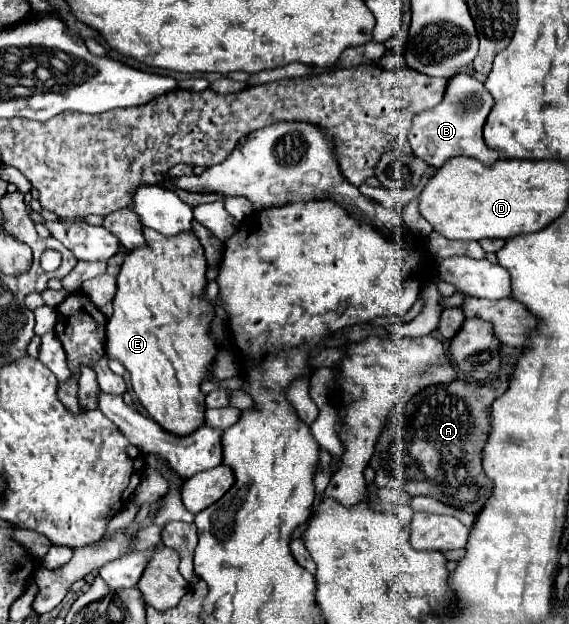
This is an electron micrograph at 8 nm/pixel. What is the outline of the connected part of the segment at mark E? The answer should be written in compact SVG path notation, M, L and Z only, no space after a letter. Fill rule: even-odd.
M143 228L145 246L131 250L117 274L117 294L113 298L113 316L107 320L107 344L105 354L109 360L117 360L131 374L131 386L147 414L163 426L167 432L185 436L203 426L205 396L199 390L201 380L209 376L209 364L213 362L217 348L209 338L209 324L213 320L213 306L207 304L201 294L207 284L203 246L193 230L179 232L177 236L161 236L157 230Z

